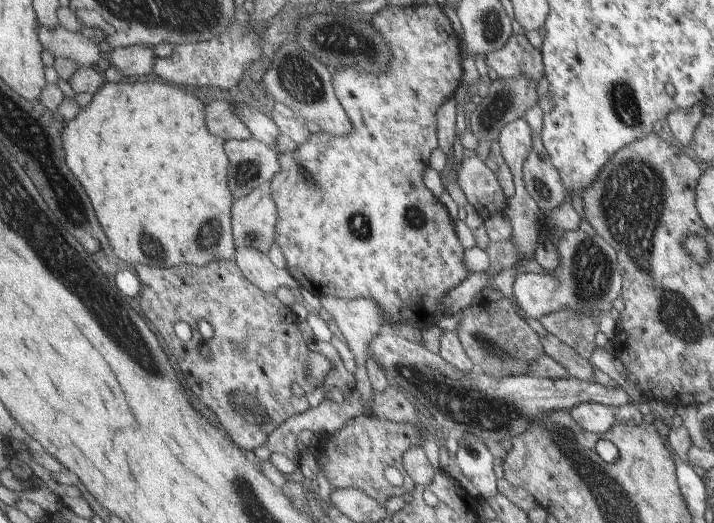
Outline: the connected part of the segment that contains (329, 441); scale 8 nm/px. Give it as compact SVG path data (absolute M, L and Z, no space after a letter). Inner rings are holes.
M356 412L353 418L342 423L335 434L319 436L315 445L319 454L318 471L325 476L332 489L357 489L382 504L388 498L401 497L415 488L402 467L402 456L411 447L421 449L423 444L422 430L417 425L408 422L396 423L373 414ZM387 468L395 468L401 474L402 486L391 486L385 476Z

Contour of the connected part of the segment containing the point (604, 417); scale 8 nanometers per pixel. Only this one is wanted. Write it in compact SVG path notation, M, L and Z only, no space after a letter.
M579 403L570 411L572 419L584 430L590 433L606 433L616 422L614 410L609 405L601 403Z

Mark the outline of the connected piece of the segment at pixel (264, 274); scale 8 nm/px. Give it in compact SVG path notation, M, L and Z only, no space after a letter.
M235 247L233 258L244 275L265 293L273 292L278 286L299 289L301 285L286 268L275 268L266 253L251 247Z

